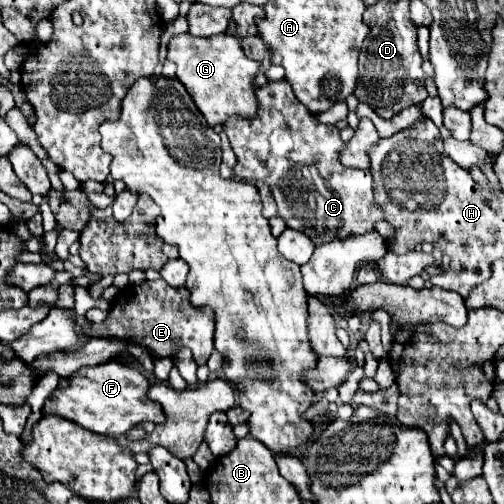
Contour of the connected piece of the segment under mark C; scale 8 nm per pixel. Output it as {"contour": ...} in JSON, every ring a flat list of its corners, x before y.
{"contour":[[286,80,268,82,254,94,258,98,256,116,232,116,224,124,238,156,232,168,234,176,248,182,266,182,276,198,278,214,292,230,306,232,316,246,336,236,346,238,372,230,372,224,382,220,382,210,372,200,372,176,370,170,354,170,338,162,344,144,340,130,318,122,304,104,298,104]]}

